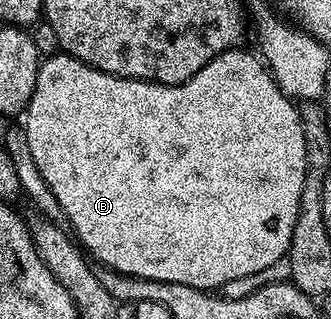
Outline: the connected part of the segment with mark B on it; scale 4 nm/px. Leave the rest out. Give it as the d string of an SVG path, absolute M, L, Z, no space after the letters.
M244 50L223 51L185 83L147 83L144 79L123 79L102 73L63 53L47 56L41 62L34 93L22 115L26 141L30 141L30 154L34 156L34 165L38 165L38 173L42 173L46 185L54 189L54 197L58 197L58 205L62 205L68 218L68 227L79 246L97 264L100 262L101 268L130 277L170 281L197 287L199 291L212 291L236 277L261 272L287 256L290 237L294 233L294 221L298 217L302 181L306 177L306 137L302 137L302 121L297 104L284 94L267 66L255 54L252 56Z

